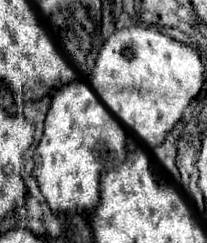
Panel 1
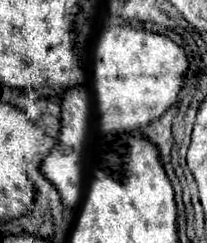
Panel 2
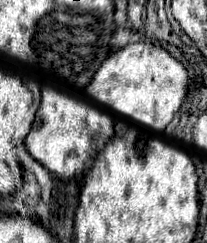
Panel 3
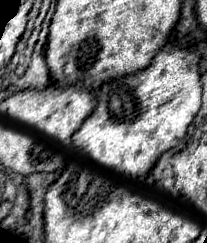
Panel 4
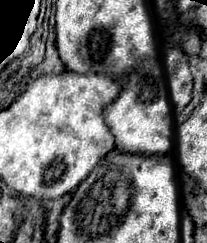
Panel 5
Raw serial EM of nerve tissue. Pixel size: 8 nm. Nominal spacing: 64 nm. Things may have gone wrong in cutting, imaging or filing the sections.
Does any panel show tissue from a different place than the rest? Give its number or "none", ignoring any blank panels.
none

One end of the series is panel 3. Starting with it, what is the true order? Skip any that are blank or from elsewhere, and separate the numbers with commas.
3, 2, 1, 5, 4

